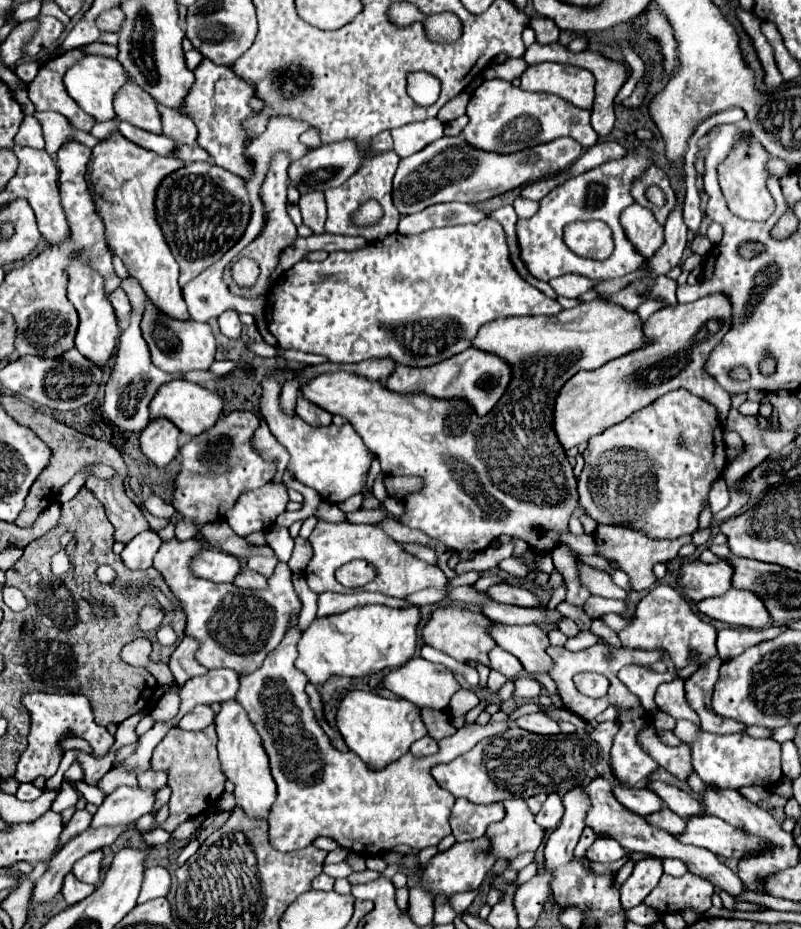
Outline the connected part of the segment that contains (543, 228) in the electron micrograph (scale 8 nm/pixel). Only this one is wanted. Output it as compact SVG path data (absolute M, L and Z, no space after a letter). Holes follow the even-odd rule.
M640 144L636 148L626 150L626 156L620 160L608 160L602 166L596 166L584 174L578 174L564 184L556 186L548 196L540 200L540 210L526 220L518 220L516 232L518 232L518 242L520 242L520 256L530 270L532 276L538 280L552 280L564 274L580 274L584 278L592 280L608 280L608 278L620 278L628 272L634 272L644 258L636 252L636 248L628 242L622 226L620 224L620 214L626 206L634 204L634 198L630 194L632 182L640 180L644 176L644 170L652 166L652 152L646 144ZM576 220L602 220L606 222L612 232L614 232L614 252L608 260L588 260L582 256L572 256L572 252L564 246L562 240L562 228L570 222Z

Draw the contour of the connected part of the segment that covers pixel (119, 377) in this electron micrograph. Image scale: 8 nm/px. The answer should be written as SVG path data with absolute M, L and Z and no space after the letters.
M124 278L122 280L122 288L126 290L134 312L130 316L128 326L124 328L124 332L118 338L118 348L116 348L116 354L114 354L112 374L110 374L108 382L106 382L104 410L106 410L108 420L112 424L116 424L120 430L124 430L124 432L140 432L150 422L150 418L148 418L148 402L152 400L152 394L156 394L156 390L164 382L170 382L170 380L176 380L176 378L184 378L184 380L205 385L206 382L216 381L220 377L215 376L210 371L200 370L192 370L192 374L168 374L168 372L160 370L158 366L154 366L152 360L150 360L148 344L144 342L142 332L140 332L140 318L142 318L142 312L140 310L144 310L144 298L146 298L146 294L140 288L140 284L138 284L136 278Z

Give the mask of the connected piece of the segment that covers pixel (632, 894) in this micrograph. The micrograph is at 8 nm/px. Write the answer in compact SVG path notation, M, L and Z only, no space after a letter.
M644 858L634 864L630 878L620 886L620 904L624 910L638 906L658 884L662 876L662 858Z

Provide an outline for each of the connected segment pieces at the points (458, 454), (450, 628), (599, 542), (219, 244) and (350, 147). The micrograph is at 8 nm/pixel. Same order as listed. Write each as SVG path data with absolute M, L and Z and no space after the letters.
M598 298L590 304L582 302L570 310L562 310L556 316L508 316L492 320L478 330L472 346L502 358L512 368L512 382L508 384L508 390L490 410L490 414L482 418L464 400L440 400L428 398L426 394L396 394L386 390L380 382L342 370L320 374L312 378L312 382L302 384L300 390L310 402L318 404L330 414L346 418L362 436L364 444L378 456L386 474L420 476L424 480L424 488L420 492L404 498L406 512L400 516L402 524L438 538L456 552L464 548L480 552L502 534L526 540L536 552L548 552L558 546L558 532L568 530L568 518L578 506L576 478L552 428L554 396L578 370L596 370L608 360L620 358L646 344L648 338L642 332L642 322L636 312Z
M446 604L446 606L434 608L434 612L430 614L430 620L422 628L422 640L424 640L424 644L446 652L448 656L452 656L460 662L478 660L482 664L490 664L488 652L496 646L496 642L492 642L492 636L488 634L490 624L492 622L488 622L488 618L480 612L472 612L472 610L454 606L454 604Z
M604 524L604 526L596 528L594 542L598 546L596 548L598 556L608 556L610 562L616 562L618 568L628 574L632 590L646 590L646 588L654 586L654 582L656 582L652 566L656 562L674 560L676 554L678 554L678 550L680 550L680 546L692 542L692 535L680 536L678 540L656 540L656 538L648 538L648 534L644 534L642 530L632 530L632 528L626 528L626 526Z
M192 162L172 172L160 184L156 194L156 214L166 242L180 264L180 286L184 286L212 266L212 262L220 260L240 240L252 208L242 178L236 178L236 174L210 162Z
M332 142L332 144L322 144L320 148L308 152L304 158L296 160L288 168L288 178L290 184L300 190L300 194L306 194L310 190L328 190L340 186L344 180L348 180L358 168L360 162L364 160L364 154L360 154L356 142Z

